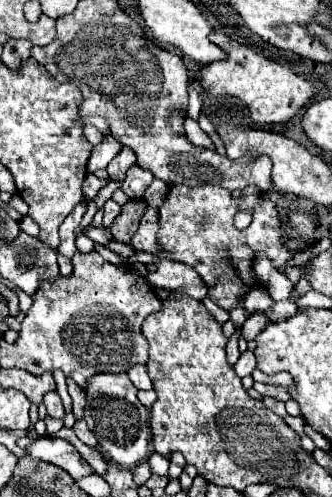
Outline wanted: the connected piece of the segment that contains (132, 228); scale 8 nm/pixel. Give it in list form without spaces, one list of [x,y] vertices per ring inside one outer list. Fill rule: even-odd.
[[[129,201],[127,205],[123,205],[123,211],[121,215],[115,219],[115,223],[111,225],[111,233],[113,233],[113,239],[117,243],[123,243],[123,245],[129,245],[131,243],[131,237],[135,235],[137,227],[139,227],[139,211],[143,213],[145,211],[145,203],[133,203]]]

